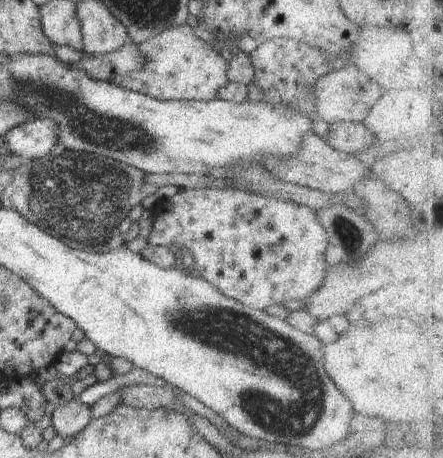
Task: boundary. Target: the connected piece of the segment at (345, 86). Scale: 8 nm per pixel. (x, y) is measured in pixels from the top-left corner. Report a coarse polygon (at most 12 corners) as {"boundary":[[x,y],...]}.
{"boundary":[[353,64],[314,84],[317,119],[363,121],[383,89]]}

